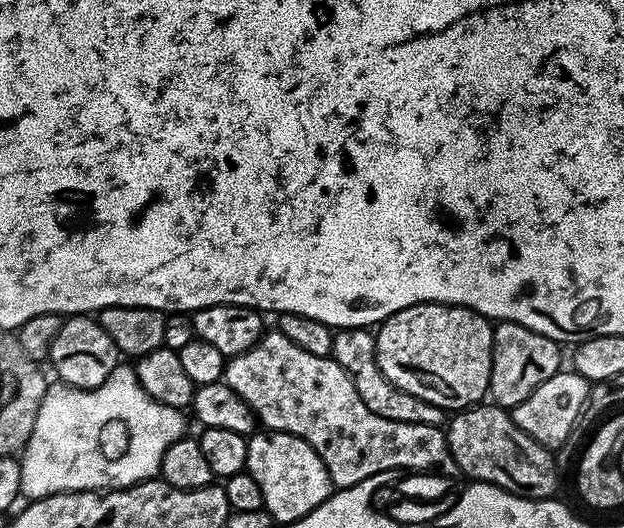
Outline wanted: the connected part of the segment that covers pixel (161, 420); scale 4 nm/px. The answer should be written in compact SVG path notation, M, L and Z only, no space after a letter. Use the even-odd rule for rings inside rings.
M120 363L106 382L95 389L73 389L71 385L49 386L36 415L36 427L20 454L21 496L26 499L51 497L57 493L88 493L127 489L159 476L166 449L185 438L186 421L181 408L166 406L149 396L137 379L135 370Z

